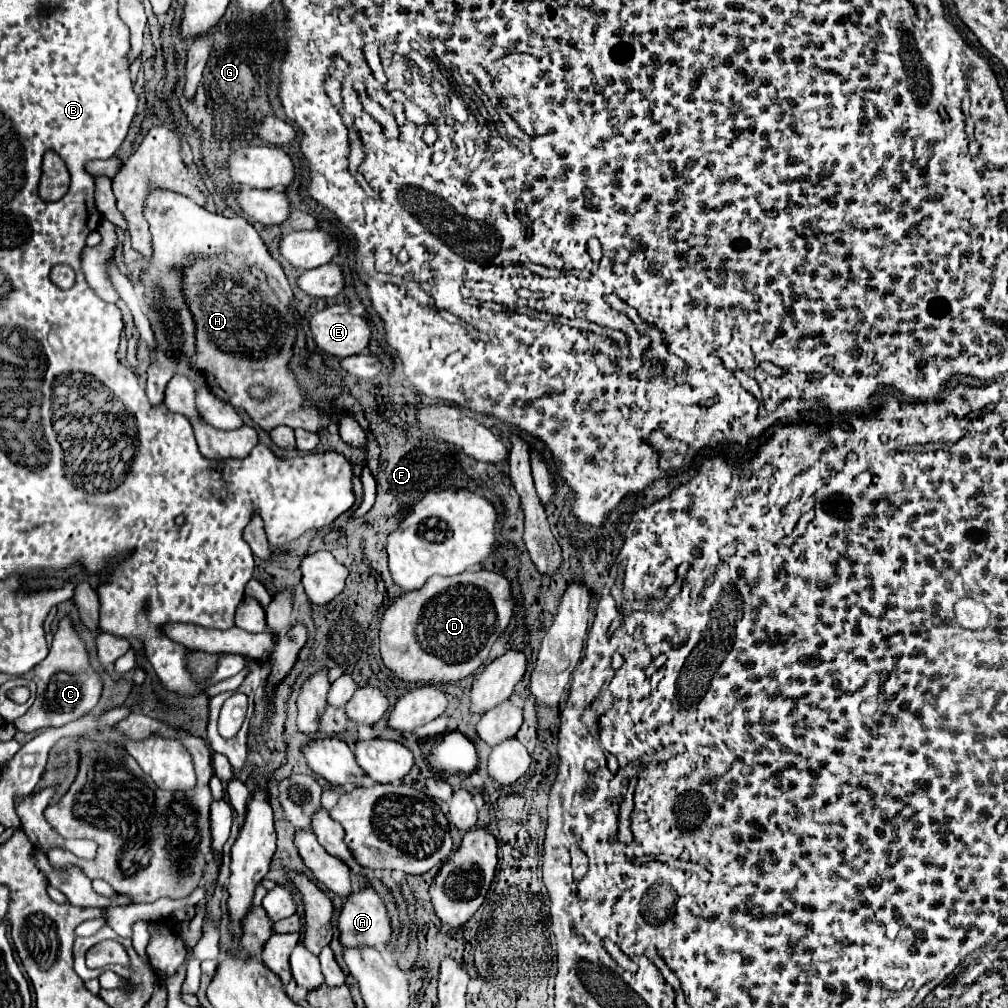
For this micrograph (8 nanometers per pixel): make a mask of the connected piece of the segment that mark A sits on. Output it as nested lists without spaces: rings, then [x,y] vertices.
[[[370,888],[364,890],[354,890],[348,900],[346,906],[338,918],[338,928],[340,928],[340,942],[344,948],[352,948],[352,946],[388,946],[392,940],[392,924],[386,912],[386,904],[384,900]]]

